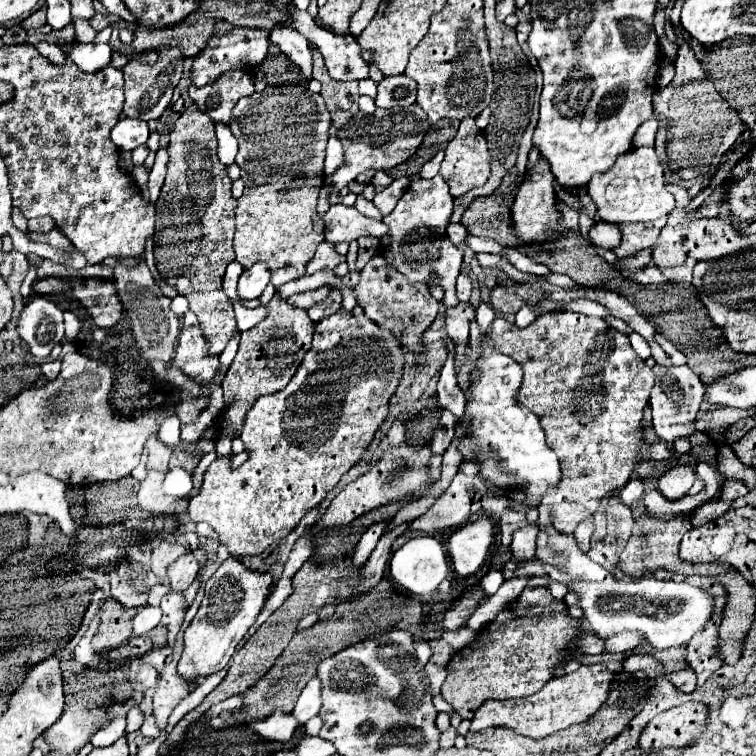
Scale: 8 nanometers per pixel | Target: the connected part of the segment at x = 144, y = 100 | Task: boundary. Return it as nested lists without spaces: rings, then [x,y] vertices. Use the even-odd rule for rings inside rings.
[[[164,51],[160,53],[160,59],[156,65],[144,65],[144,63],[138,63],[138,61],[130,61],[122,73],[124,73],[124,95],[126,95],[126,101],[124,101],[124,113],[128,117],[134,117],[134,119],[142,119],[142,121],[150,121],[150,119],[158,119],[164,109],[170,105],[172,101],[172,91],[174,87],[178,85],[180,77],[182,77],[182,69],[184,69],[184,63],[182,63],[184,55],[176,55],[176,51]]]

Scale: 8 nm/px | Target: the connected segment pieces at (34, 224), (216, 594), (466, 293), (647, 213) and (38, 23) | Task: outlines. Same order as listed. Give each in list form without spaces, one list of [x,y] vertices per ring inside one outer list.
[[[50,216],[34,217],[28,221],[28,229],[39,233],[47,233],[55,228],[55,222]]]
[[[226,559],[218,571],[204,585],[204,601],[184,631],[184,653],[178,661],[178,671],[186,679],[196,679],[202,675],[216,673],[224,669],[236,651],[236,645],[254,625],[256,617],[264,609],[270,595],[272,573],[248,569],[240,559]]]
[[[460,273],[456,280],[456,293],[460,302],[468,302],[472,291],[472,281],[466,274]]]
[[[640,147],[640,149],[630,149],[626,155],[620,155],[616,159],[614,167],[608,169],[604,175],[594,175],[588,183],[588,195],[594,199],[598,207],[598,219],[608,221],[608,223],[636,223],[636,221],[654,221],[674,209],[674,197],[664,189],[664,169],[656,159],[654,147]]]
[[[42,5],[38,11],[34,11],[32,15],[28,15],[28,17],[20,23],[20,27],[22,27],[24,31],[30,31],[30,29],[40,29],[44,23],[46,23],[46,5]]]

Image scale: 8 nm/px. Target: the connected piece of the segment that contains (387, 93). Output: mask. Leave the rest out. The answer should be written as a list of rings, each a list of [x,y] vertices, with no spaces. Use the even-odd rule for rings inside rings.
[[[394,75],[384,77],[378,83],[378,95],[376,95],[376,107],[390,109],[394,105],[408,107],[416,101],[416,81],[406,75]]]

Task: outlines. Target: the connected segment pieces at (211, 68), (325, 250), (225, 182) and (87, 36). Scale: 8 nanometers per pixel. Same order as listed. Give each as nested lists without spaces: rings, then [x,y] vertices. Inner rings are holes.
[[[218,21],[214,25],[214,35],[208,39],[206,47],[192,57],[192,69],[190,69],[190,81],[194,87],[204,87],[208,83],[214,83],[218,77],[232,73],[242,67],[258,67],[268,51],[268,31],[266,29],[250,29],[250,27],[234,27],[226,21]]]
[[[320,243],[320,247],[316,249],[316,255],[306,263],[304,275],[312,275],[312,273],[318,273],[318,271],[330,271],[330,269],[334,269],[340,261],[344,261],[344,257],[336,253],[334,245],[330,245],[330,243]]]
[[[196,105],[186,107],[180,117],[174,121],[174,129],[168,133],[168,171],[164,179],[164,187],[156,201],[156,233],[154,233],[154,259],[162,279],[176,287],[180,295],[184,295],[190,303],[190,311],[196,313],[200,321],[200,329],[204,333],[206,343],[210,345],[210,355],[220,355],[228,341],[238,333],[234,309],[230,299],[222,291],[222,277],[226,265],[234,261],[232,237],[234,237],[234,213],[236,199],[230,193],[232,179],[228,177],[226,165],[222,165],[216,157],[216,135],[214,123],[204,115]]]
[[[76,19],[74,27],[76,27],[76,41],[78,43],[92,43],[92,39],[96,37],[96,29],[92,29],[90,23],[84,19]]]

